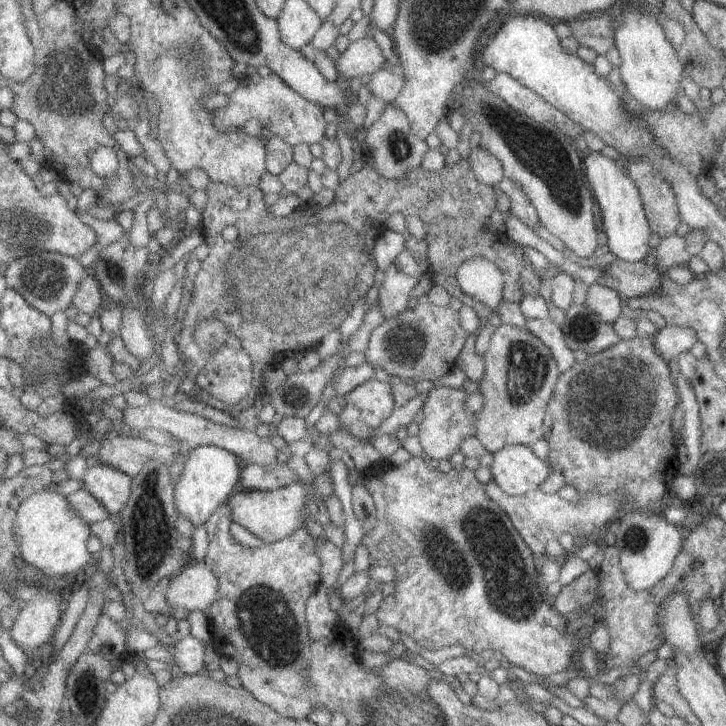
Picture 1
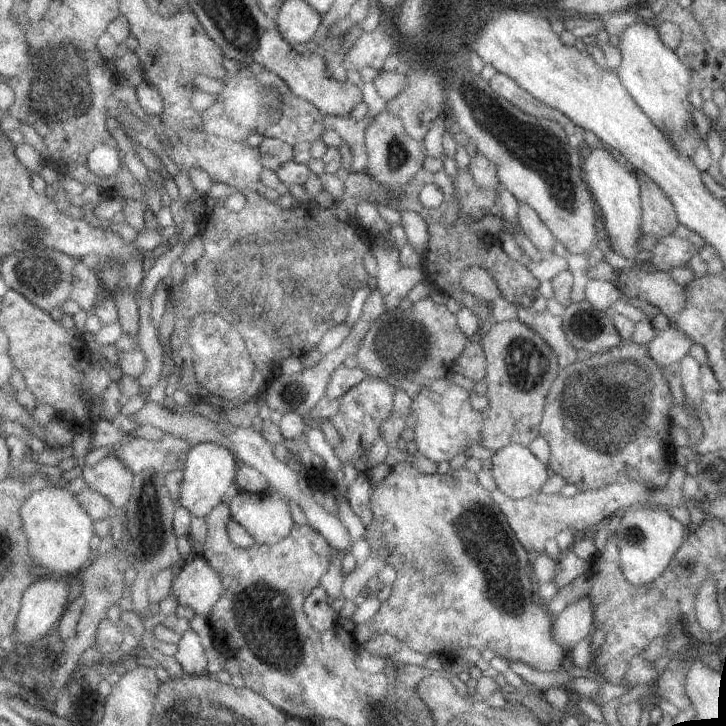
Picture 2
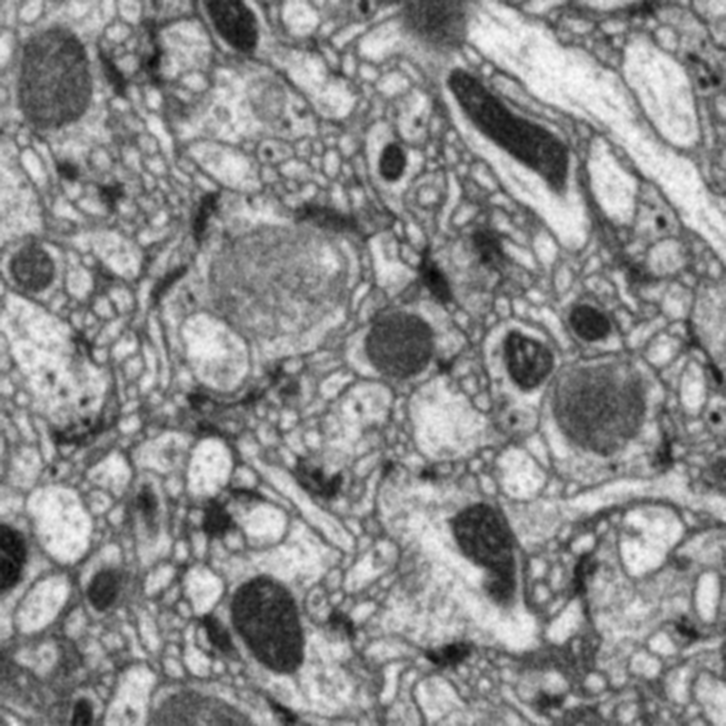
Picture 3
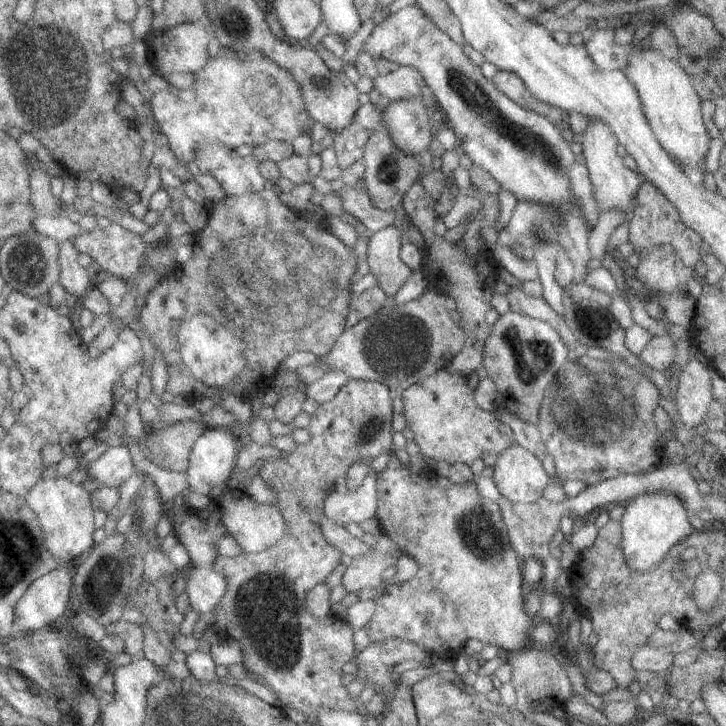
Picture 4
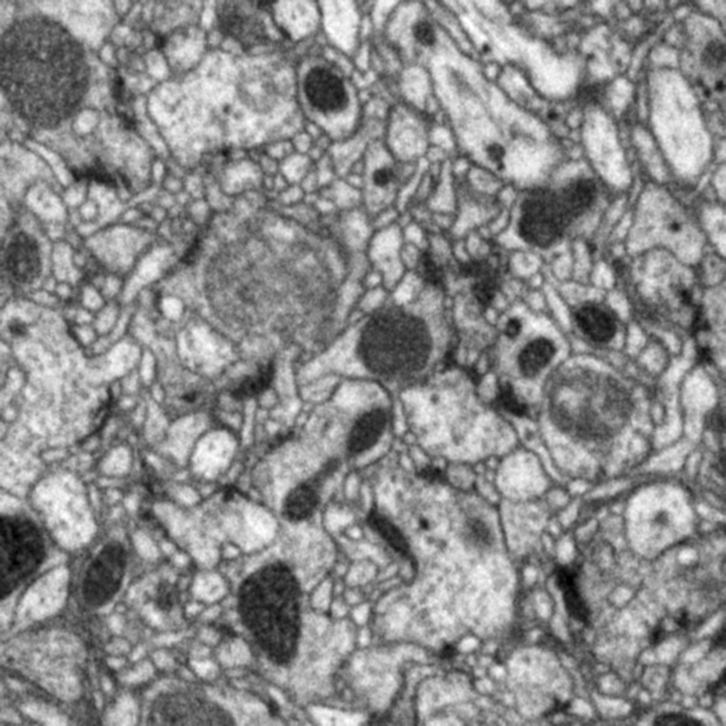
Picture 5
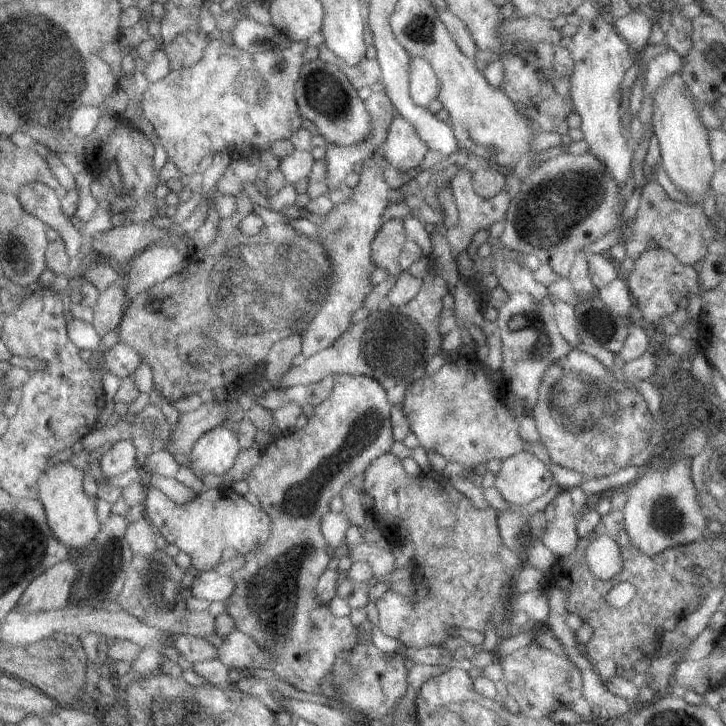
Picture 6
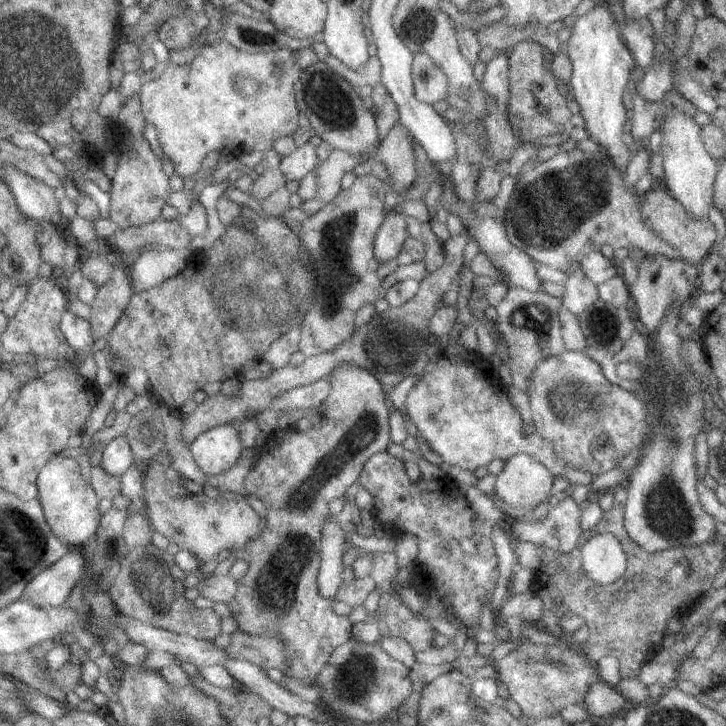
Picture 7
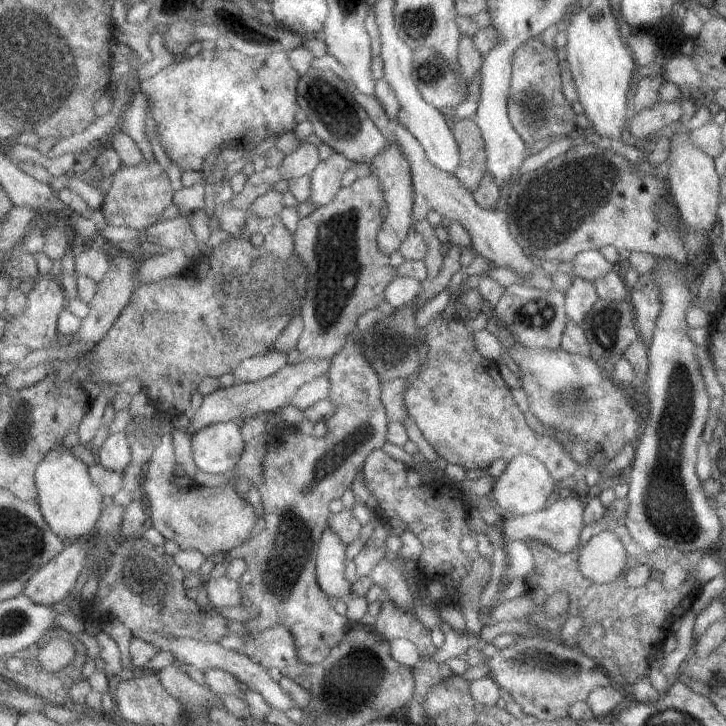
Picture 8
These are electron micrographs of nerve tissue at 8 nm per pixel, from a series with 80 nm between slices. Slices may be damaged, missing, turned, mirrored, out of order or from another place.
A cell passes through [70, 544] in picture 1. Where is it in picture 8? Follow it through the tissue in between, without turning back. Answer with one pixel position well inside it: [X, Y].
[72, 504]

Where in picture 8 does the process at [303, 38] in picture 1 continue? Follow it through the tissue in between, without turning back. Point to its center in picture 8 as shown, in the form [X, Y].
[302, 11]

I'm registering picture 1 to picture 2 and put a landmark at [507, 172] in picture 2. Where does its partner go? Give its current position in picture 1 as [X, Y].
[507, 172]

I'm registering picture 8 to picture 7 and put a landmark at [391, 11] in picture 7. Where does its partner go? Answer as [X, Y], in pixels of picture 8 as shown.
[391, 11]

